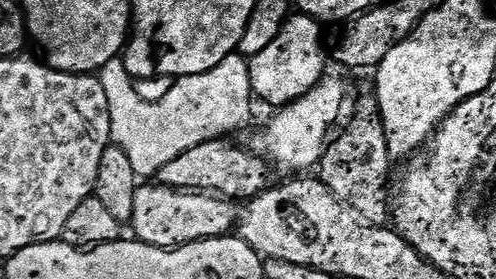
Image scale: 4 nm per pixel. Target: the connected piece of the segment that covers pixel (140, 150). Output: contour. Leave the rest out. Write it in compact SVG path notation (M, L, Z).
M241 54L229 55L216 69L199 75L183 75L174 79L168 97L153 103L137 93L121 58L108 61L100 72L104 93L108 93L108 109L112 117L111 140L132 160L132 169L139 177L157 176L168 161L188 153L195 145L209 139L229 136L229 131L242 127L250 119L250 106L256 96L250 80L249 62Z

